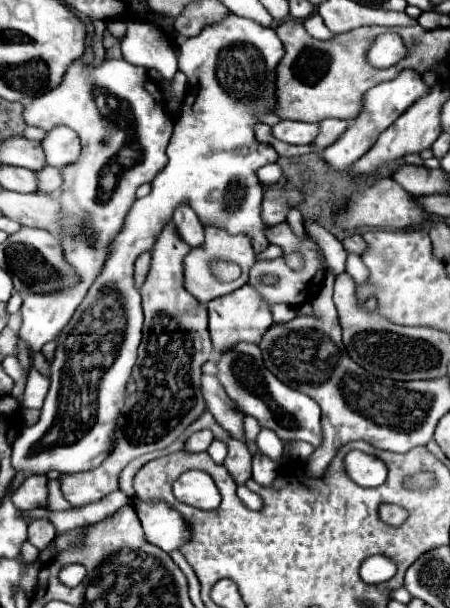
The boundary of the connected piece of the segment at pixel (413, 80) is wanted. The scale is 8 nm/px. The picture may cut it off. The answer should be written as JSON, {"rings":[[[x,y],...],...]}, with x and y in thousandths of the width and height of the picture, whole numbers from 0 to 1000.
{"rings":[[[893,115],[880,128],[849,135],[831,145],[822,145],[809,161],[804,161],[804,178],[800,188],[778,197],[778,207],[764,214],[764,220],[720,247],[720,263],[747,276],[747,280],[764,280],[769,273],[782,273],[800,257],[809,257],[827,237],[836,234],[836,227],[916,171],[924,168],[933,158],[942,158],[956,145],[938,135],[938,128],[929,125],[929,118],[920,115]]]}

